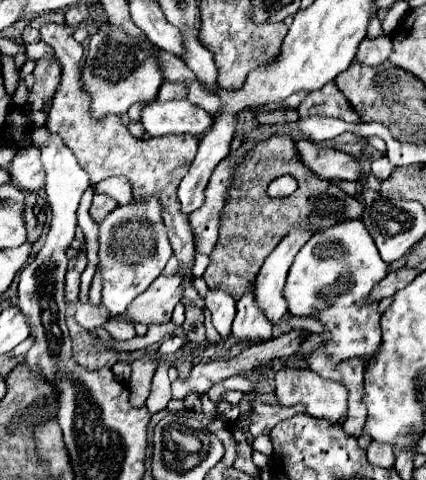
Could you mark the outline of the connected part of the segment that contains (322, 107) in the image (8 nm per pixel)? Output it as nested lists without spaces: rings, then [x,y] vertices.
[[[329,82],[321,90],[307,94],[297,110],[299,110],[299,116],[303,118],[305,116],[333,116],[333,118],[343,118],[345,122],[359,120],[359,114],[353,112],[353,106],[343,96],[343,92],[339,92],[335,82]]]

